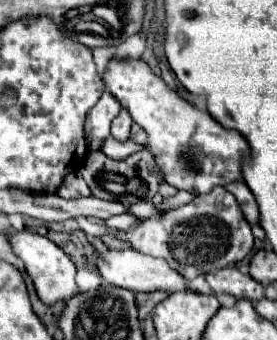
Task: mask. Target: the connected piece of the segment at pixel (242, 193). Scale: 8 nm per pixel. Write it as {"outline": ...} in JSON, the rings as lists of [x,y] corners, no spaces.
{"outline":[[[231,183],[231,185],[227,185],[227,189],[237,197],[247,221],[251,225],[259,225],[259,205],[257,205],[251,189],[245,183]]]}

